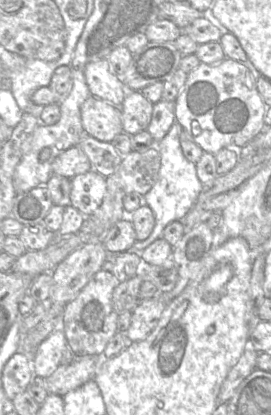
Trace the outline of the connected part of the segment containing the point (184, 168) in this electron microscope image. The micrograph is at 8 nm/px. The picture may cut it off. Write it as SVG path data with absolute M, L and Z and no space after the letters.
M175 121L168 133L157 143L157 150L161 158L160 171L153 187L142 197L143 203L146 204L154 214L154 229L148 238L144 241L136 241L126 252L141 253L155 240L162 237L163 230L169 223L182 221L195 205L203 188L203 184L197 176L196 165L184 156L180 146L180 133L182 130L181 125Z

